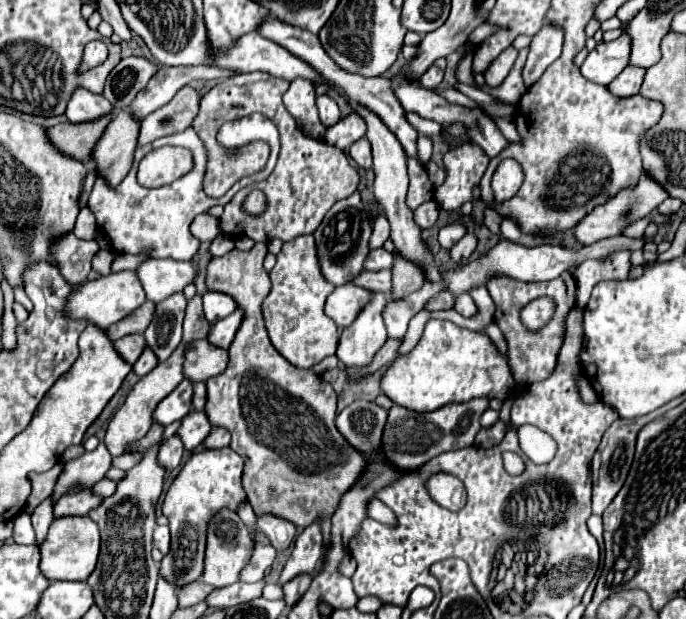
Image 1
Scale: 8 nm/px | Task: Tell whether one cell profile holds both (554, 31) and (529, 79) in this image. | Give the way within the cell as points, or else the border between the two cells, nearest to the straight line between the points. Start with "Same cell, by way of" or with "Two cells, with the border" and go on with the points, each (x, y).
Same cell, by way of (545, 60)

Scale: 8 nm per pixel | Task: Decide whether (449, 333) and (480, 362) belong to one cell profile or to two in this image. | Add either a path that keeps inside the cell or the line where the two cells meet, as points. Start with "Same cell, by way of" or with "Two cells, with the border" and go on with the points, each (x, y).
Same cell, by way of (462, 357)

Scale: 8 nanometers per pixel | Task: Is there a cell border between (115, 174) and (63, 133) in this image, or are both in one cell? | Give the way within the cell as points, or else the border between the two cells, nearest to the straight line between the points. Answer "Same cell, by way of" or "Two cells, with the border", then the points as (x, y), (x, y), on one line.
Two cells, with the border (94, 168), (91, 159), (92, 150), (98, 143), (100, 136), (104, 133), (106, 126), (110, 123), (112, 116)

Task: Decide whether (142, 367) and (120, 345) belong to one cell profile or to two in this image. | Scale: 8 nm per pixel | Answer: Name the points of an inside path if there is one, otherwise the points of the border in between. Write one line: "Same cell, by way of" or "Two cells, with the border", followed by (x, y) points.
Two cells, with the border (133, 365), (136, 363), (136, 360), (138, 360), (140, 354), (142, 354), (144, 348), (147, 345)

